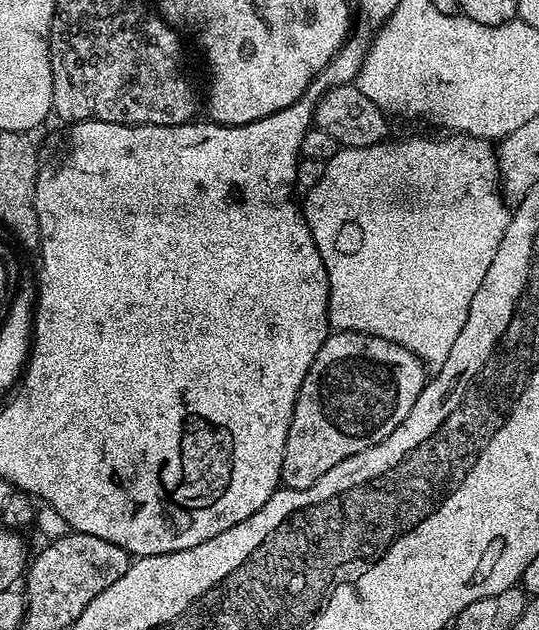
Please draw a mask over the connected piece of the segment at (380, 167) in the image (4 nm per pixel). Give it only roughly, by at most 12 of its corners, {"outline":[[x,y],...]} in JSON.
{"outline":[[494,143],[347,146],[330,327],[447,360],[511,213]]}

